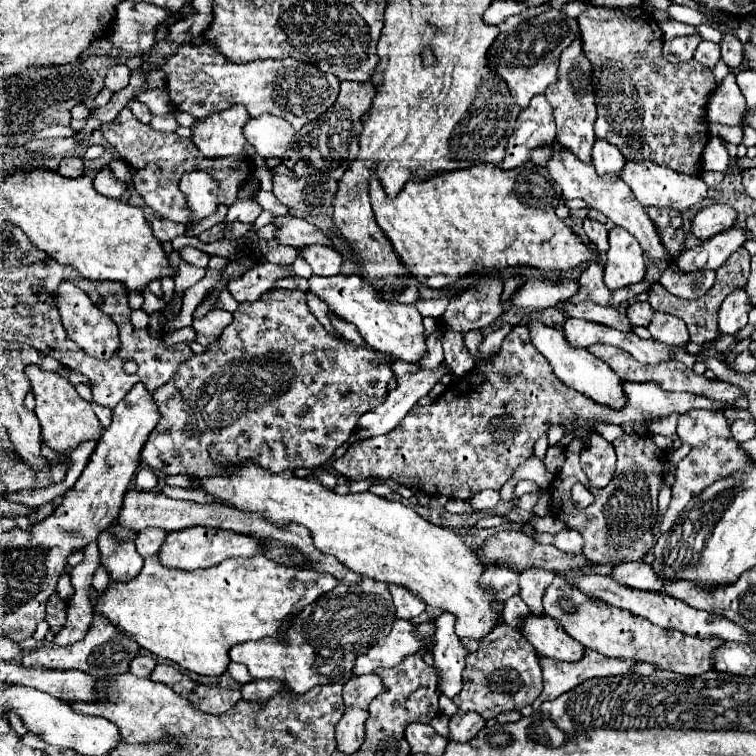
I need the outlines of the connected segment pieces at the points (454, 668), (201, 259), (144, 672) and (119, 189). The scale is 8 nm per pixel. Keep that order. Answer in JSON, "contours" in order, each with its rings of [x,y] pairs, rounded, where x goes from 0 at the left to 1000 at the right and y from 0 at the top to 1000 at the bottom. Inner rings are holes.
{"contours":[[[[583,811],[575,819],[573,880],[583,893],[578,914],[597,925],[611,911],[611,888],[615,885],[615,866],[618,866],[599,829],[602,829],[602,819],[594,811]]],[[[247,327],[247,329],[239,329],[239,343],[245,343],[247,348],[258,351],[258,353],[266,353],[266,356],[274,356],[274,348],[276,348],[276,337],[261,327]]],[[[184,866],[181,872],[176,872],[173,874],[173,890],[176,893],[181,893],[181,896],[197,896],[200,893],[200,888],[205,885],[205,880],[208,880],[208,874],[202,872],[202,869],[197,869],[197,866]]],[[[136,221],[126,234],[126,250],[139,261],[157,263],[168,253],[168,245],[163,239],[157,239],[149,231],[149,226],[144,226],[144,221]]]]}

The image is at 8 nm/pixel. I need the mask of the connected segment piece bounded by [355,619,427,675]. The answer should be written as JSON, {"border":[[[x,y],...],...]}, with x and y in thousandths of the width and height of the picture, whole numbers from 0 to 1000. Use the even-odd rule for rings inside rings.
{"border":[[[525,819],[515,843],[493,853],[485,866],[472,872],[470,893],[493,890],[499,882],[522,882],[536,866],[546,866],[562,853],[565,848],[554,845],[554,837],[544,821]]]}

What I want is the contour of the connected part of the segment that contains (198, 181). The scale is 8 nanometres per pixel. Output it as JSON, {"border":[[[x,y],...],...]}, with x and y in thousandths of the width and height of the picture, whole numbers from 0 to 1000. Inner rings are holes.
{"border":[[[255,226],[250,231],[242,231],[239,237],[239,253],[250,263],[253,276],[253,292],[269,290],[287,276],[287,239],[276,237],[271,226]]]}

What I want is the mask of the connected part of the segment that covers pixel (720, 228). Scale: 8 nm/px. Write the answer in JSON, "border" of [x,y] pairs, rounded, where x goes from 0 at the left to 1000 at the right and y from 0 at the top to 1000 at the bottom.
{"border":[[[938,271],[938,274],[930,274],[919,290],[917,290],[917,300],[914,300],[914,308],[919,313],[927,313],[927,316],[938,316],[948,308],[956,308],[962,303],[967,303],[975,292],[978,282],[964,274],[964,271]]]}

